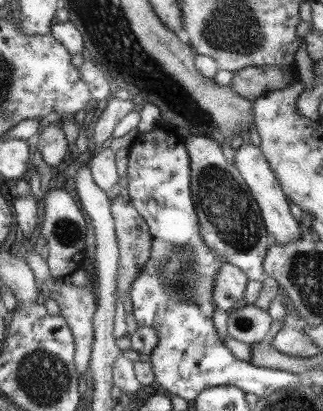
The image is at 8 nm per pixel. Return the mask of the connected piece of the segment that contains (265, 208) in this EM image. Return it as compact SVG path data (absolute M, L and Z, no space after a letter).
M251 142L243 143L235 153L235 164L240 170L241 176L249 184L249 188L252 188L252 194L256 197L261 214L264 216L264 223L267 225L269 233L275 237L275 243L285 245L285 243L303 238L303 234L299 236L299 226L297 226L299 222L295 222L293 216L289 216L289 202L283 194L283 186L277 180L276 173L272 171L260 146L253 145Z

